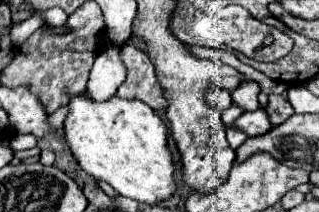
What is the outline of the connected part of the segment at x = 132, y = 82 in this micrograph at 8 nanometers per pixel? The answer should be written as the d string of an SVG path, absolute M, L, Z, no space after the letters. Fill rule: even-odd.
M122 49L120 61L124 63L128 75L126 81L120 85L118 95L120 97L136 97L148 103L154 111L164 111L168 107L168 99L164 97L162 85L158 83L156 67L150 61L150 57L140 49Z

